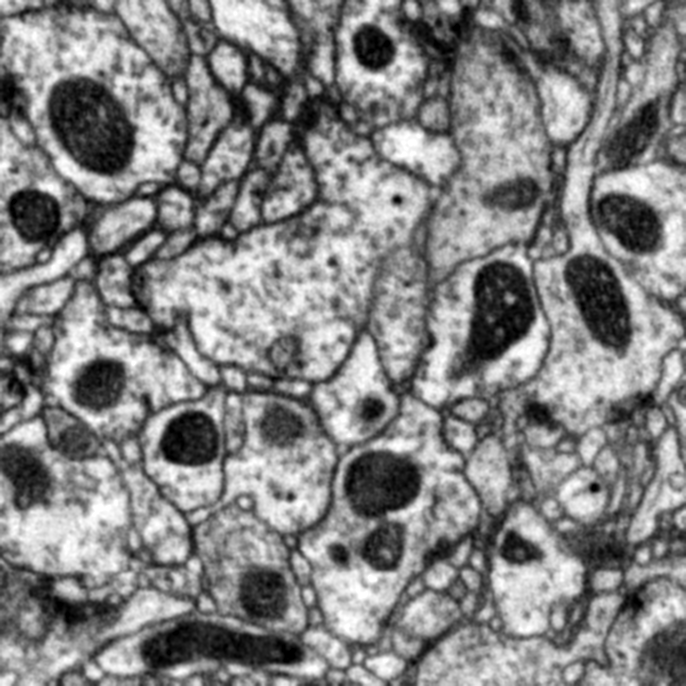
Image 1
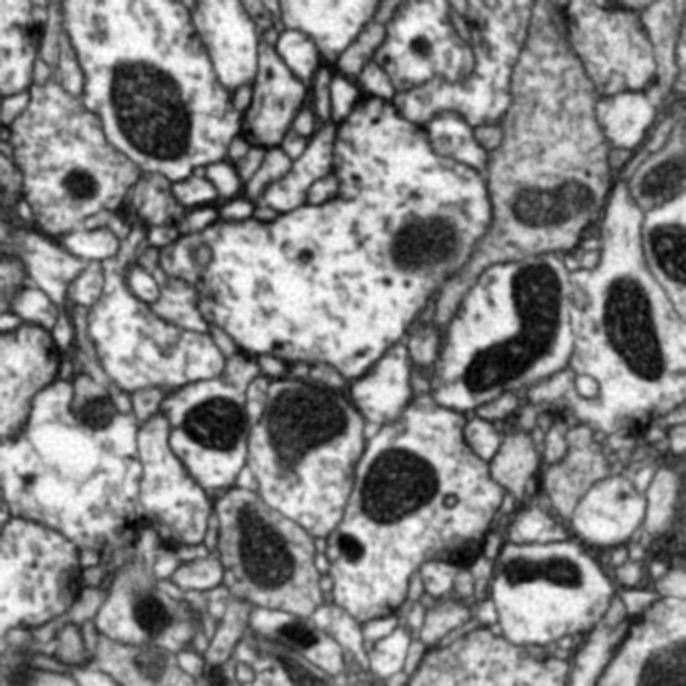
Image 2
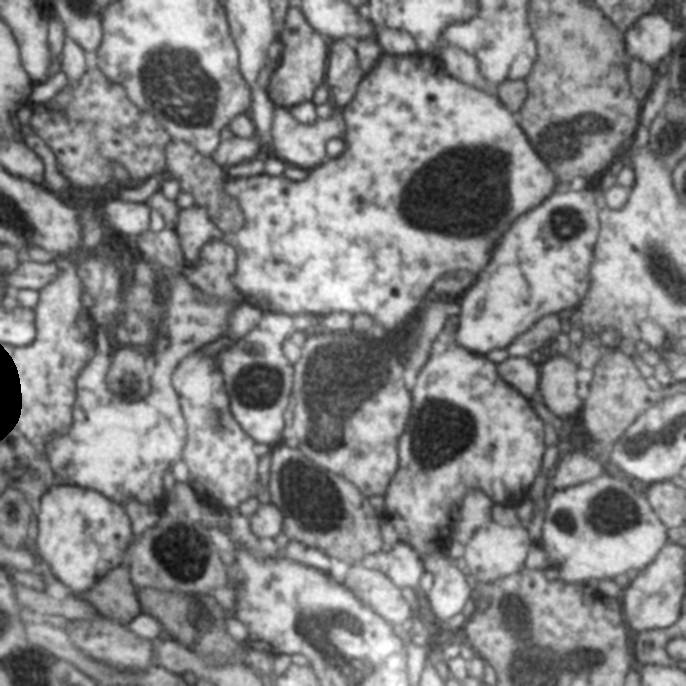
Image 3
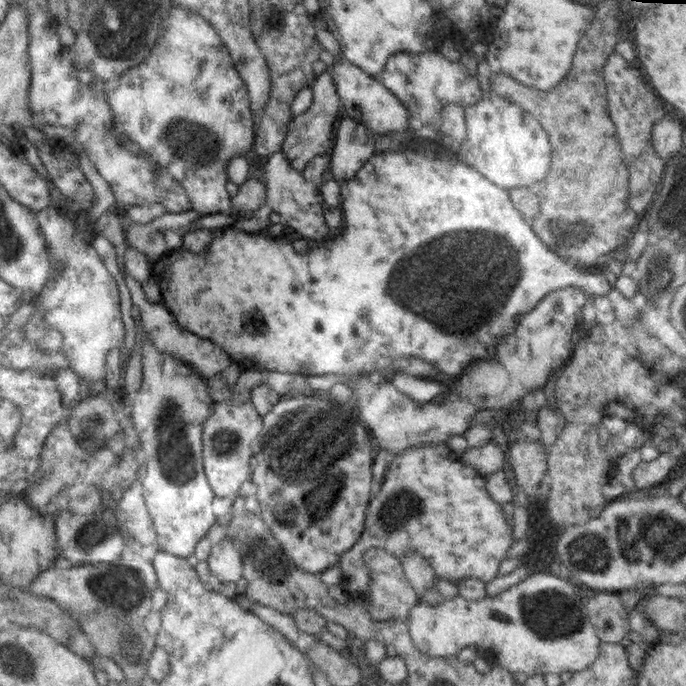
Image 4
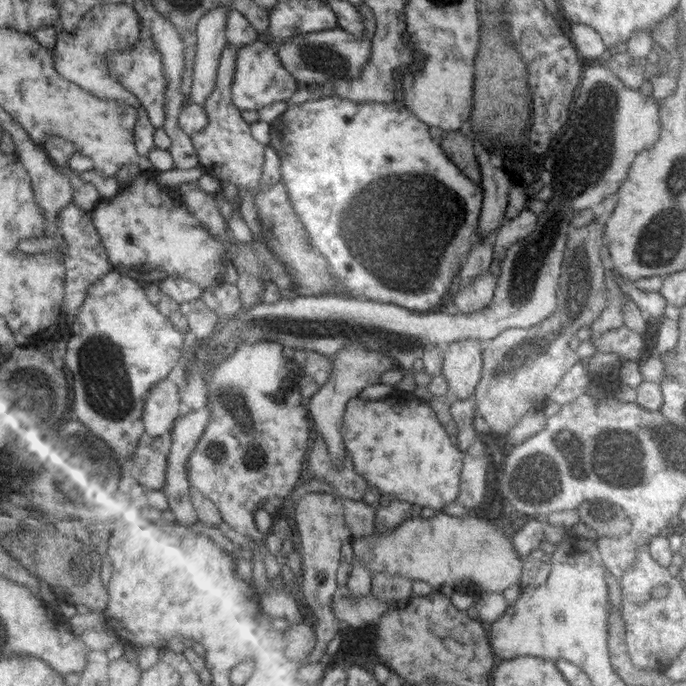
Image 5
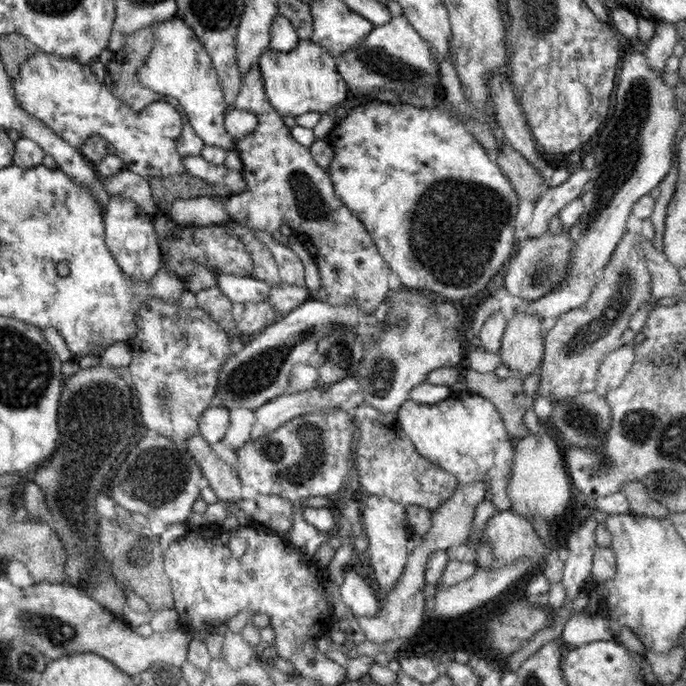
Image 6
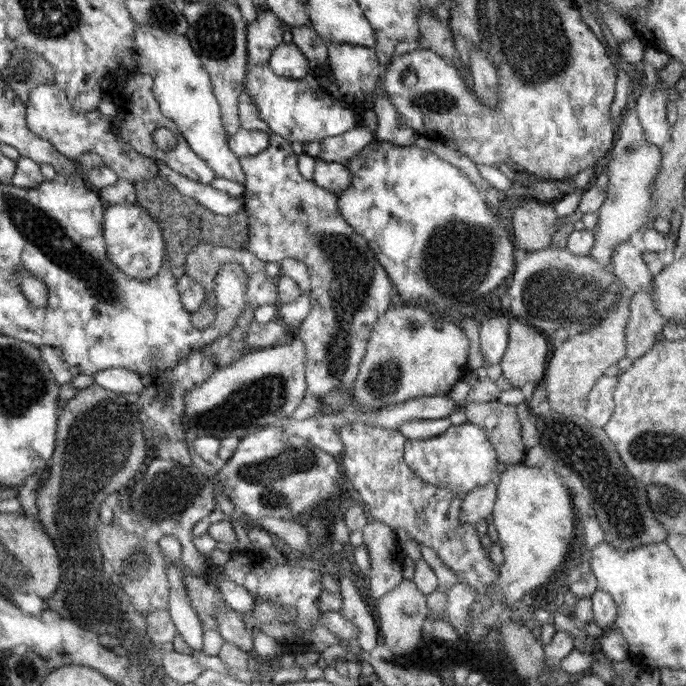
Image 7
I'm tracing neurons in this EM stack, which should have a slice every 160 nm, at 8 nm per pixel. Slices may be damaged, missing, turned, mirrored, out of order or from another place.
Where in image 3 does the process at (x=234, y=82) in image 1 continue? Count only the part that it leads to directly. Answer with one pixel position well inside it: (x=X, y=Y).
(x=331, y=15)

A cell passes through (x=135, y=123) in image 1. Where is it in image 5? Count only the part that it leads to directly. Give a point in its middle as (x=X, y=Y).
(x=82, y=56)

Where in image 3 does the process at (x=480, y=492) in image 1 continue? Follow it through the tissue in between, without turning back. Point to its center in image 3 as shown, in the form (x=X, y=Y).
(x=558, y=380)

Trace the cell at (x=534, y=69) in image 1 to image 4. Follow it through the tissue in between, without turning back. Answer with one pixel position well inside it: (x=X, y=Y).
(x=667, y=136)

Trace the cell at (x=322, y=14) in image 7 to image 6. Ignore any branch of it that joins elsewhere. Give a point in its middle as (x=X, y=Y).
(x=370, y=9)

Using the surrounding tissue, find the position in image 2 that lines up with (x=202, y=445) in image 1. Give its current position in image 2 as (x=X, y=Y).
(x=224, y=428)

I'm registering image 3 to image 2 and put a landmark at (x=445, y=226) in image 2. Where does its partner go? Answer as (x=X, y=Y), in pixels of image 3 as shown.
(x=470, y=172)

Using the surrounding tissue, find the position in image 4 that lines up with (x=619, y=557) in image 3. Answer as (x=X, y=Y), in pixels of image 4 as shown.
(x=557, y=661)

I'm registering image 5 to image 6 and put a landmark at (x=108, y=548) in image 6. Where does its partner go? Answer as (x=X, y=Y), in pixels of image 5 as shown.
(x=53, y=544)

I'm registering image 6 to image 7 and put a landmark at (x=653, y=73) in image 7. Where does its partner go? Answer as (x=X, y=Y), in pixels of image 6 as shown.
(x=652, y=43)

